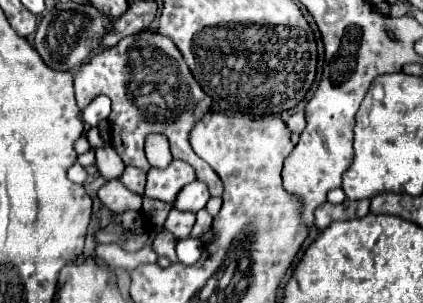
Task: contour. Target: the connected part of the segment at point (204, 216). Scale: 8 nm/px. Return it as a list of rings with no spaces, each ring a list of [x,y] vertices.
[[[200,209],[196,215],[198,215],[198,219],[196,219],[196,225],[194,225],[190,237],[198,237],[198,235],[202,235],[202,233],[208,231],[210,225],[212,225],[212,215],[210,215],[206,209]]]

